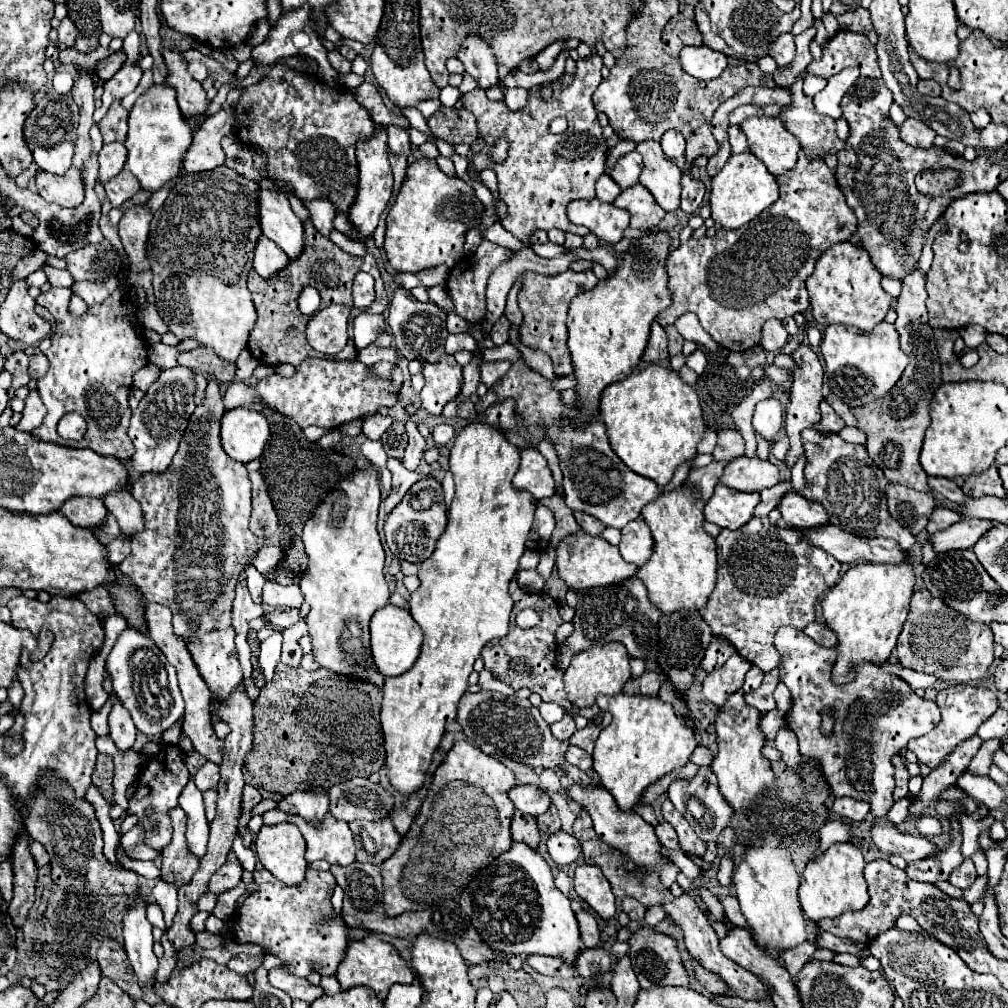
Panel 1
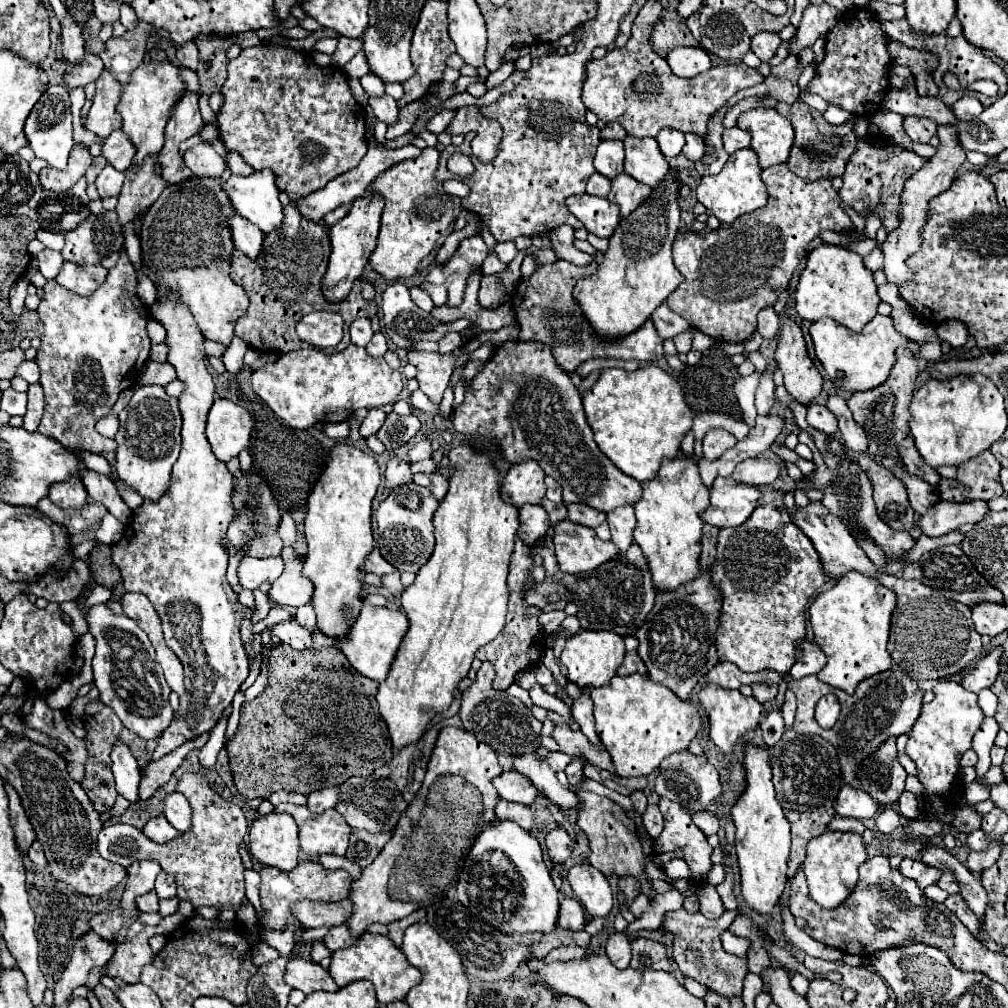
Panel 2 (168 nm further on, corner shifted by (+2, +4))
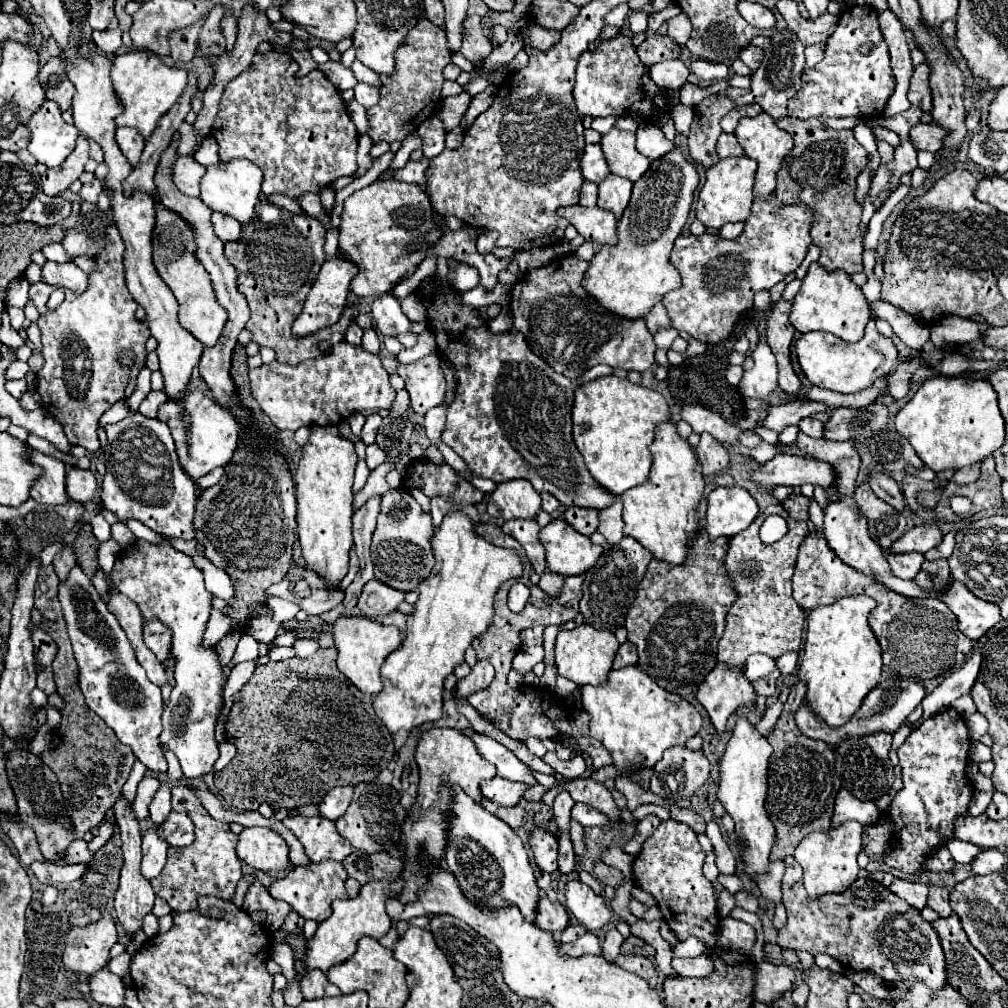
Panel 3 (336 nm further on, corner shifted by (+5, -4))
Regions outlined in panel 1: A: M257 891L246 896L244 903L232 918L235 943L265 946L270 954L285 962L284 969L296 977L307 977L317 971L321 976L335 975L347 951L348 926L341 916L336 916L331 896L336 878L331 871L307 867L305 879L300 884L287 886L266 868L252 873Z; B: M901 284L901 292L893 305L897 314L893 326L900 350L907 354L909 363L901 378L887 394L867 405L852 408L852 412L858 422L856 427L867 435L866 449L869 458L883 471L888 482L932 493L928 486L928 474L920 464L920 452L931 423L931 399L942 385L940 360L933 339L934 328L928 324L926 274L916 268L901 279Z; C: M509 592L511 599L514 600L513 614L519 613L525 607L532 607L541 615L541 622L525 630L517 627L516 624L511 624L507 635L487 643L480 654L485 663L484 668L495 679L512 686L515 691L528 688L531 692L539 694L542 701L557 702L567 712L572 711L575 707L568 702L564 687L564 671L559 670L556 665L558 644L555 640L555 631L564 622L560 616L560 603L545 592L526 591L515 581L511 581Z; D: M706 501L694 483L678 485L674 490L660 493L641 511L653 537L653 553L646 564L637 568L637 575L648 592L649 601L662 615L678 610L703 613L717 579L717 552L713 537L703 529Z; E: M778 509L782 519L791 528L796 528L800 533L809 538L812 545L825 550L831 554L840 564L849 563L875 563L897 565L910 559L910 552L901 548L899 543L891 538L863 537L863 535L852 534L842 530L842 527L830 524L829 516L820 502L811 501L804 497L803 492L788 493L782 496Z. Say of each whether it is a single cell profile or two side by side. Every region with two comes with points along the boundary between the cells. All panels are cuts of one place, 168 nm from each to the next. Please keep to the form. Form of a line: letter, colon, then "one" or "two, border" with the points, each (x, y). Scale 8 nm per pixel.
A: one
B: one
C: one
D: one
E: two, border (829, 524), (826, 523), (800, 531)

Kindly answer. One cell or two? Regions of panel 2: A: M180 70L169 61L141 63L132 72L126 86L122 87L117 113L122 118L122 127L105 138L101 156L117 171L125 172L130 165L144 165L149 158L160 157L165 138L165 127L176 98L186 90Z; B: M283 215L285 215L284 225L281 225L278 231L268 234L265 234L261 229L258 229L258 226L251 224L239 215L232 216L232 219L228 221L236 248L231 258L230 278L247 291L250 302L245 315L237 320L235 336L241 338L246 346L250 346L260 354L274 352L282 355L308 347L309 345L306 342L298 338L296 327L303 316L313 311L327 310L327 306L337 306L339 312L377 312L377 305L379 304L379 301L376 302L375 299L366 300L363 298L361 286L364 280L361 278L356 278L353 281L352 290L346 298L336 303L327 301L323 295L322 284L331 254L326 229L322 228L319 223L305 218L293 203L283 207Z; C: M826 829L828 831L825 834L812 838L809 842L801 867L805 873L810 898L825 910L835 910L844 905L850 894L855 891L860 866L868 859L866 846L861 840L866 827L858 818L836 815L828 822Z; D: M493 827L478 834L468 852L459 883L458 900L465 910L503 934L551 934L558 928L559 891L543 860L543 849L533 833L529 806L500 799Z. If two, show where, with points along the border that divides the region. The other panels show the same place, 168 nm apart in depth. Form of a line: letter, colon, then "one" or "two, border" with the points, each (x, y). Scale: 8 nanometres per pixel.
A: two, border (119, 129), (124, 133), (134, 149), (132, 164)
B: two, border (266, 234), (263, 248), (257, 257), (252, 259), (238, 249), (236, 250)
C: two, border (828, 831), (854, 832), (860, 835)
D: two, border (497, 819), (514, 821), (531, 833)

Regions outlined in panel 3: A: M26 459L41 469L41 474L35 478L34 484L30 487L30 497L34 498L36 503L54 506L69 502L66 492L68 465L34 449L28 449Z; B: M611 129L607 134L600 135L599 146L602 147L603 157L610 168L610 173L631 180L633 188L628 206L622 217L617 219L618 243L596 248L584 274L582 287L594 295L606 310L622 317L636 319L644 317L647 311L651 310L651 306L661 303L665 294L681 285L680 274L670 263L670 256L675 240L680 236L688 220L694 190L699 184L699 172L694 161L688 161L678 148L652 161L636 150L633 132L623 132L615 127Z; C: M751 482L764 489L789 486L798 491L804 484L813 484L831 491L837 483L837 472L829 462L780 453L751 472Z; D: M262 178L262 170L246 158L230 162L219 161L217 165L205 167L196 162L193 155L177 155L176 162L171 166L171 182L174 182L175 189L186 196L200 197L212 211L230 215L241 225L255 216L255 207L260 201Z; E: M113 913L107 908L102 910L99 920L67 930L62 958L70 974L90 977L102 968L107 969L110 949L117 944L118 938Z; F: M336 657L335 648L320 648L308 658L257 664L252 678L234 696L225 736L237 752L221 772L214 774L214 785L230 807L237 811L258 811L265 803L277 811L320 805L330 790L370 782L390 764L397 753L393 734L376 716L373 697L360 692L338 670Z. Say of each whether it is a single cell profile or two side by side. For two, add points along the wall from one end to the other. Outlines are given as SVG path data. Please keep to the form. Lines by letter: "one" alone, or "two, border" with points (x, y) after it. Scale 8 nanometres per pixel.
A: one
B: two, border (653, 161), (643, 173), (633, 183)
C: one
D: two, border (206, 167), (199, 180), (199, 196)
E: one
F: one

